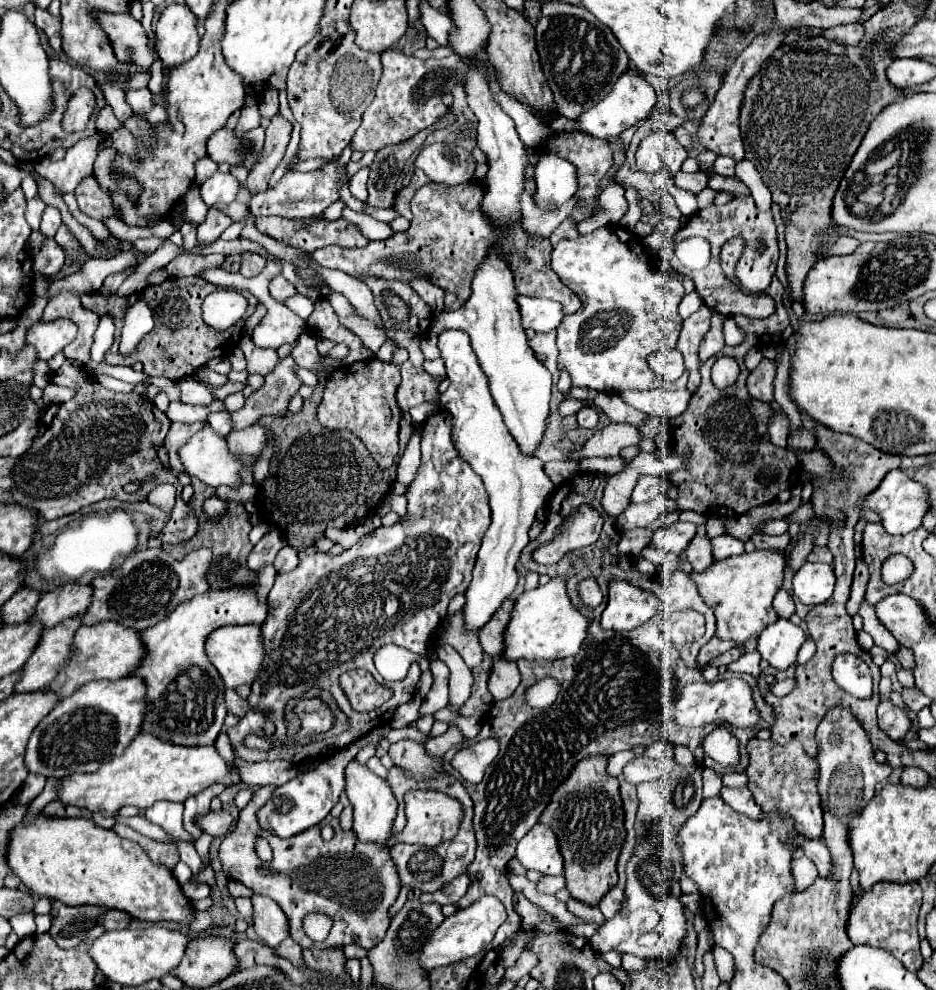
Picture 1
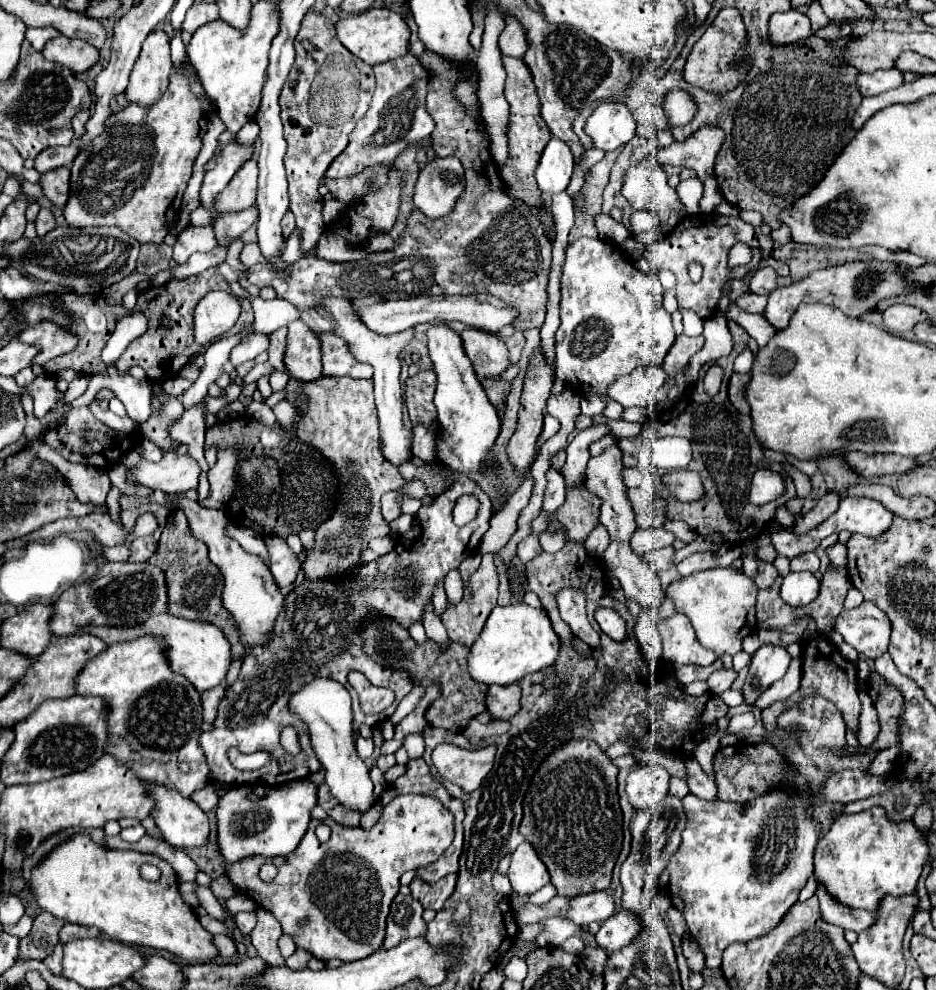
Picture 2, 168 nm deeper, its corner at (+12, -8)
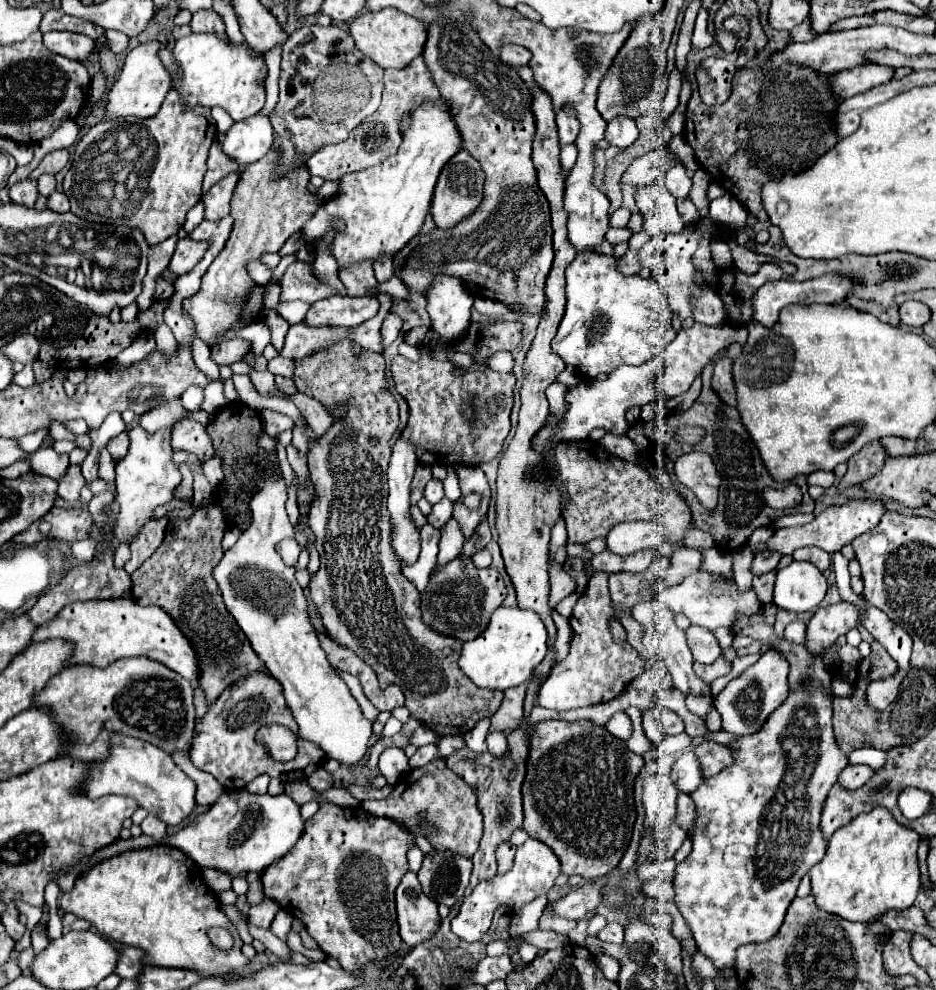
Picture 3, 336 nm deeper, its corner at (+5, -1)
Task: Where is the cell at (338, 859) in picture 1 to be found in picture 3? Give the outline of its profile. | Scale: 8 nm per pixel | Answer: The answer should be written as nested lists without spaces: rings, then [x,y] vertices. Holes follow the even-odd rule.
[[[323,801],[319,811],[305,823],[303,837],[297,845],[281,861],[273,861],[273,865],[261,873],[263,893],[277,901],[287,913],[297,915],[323,953],[335,957],[349,973],[369,961],[381,961],[403,947],[395,917],[395,889],[401,877],[409,871],[407,851],[415,847],[417,835],[429,837],[437,831],[435,825],[429,825],[423,819],[419,819],[419,825],[419,831],[411,831],[395,819],[375,817],[361,807],[345,809]]]

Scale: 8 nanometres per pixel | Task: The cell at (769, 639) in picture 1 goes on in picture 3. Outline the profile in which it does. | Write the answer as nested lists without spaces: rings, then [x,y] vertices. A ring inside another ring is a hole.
[[[767,649],[759,661],[749,667],[739,679],[733,679],[715,699],[715,709],[721,713],[723,719],[723,729],[733,733],[733,735],[749,735],[757,733],[761,725],[767,721],[767,717],[785,701],[787,697],[787,673],[789,673],[789,663],[777,649]]]

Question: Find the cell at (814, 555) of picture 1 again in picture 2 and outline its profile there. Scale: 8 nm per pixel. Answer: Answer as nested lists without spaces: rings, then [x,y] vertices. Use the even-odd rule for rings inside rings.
[[[810,552],[810,554],[802,554],[798,558],[792,558],[790,566],[792,566],[792,572],[794,570],[808,570],[808,572],[816,574],[818,568],[820,568],[820,560],[818,560],[818,556],[814,552]]]

